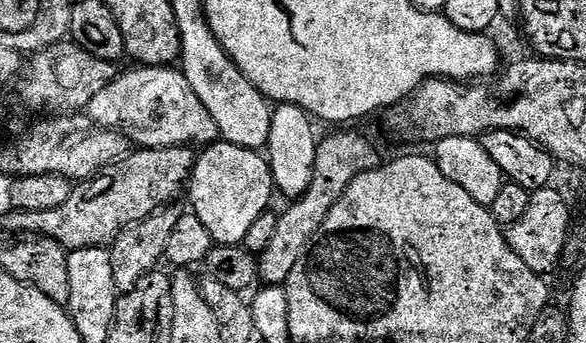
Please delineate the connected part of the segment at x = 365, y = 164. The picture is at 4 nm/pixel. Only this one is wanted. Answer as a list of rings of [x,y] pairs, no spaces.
[[[340,128],[337,134],[332,134],[329,138],[321,137],[316,147],[314,156],[314,176],[310,180],[310,188],[301,198],[295,199],[292,206],[283,215],[276,219],[274,236],[270,239],[270,244],[259,254],[260,263],[259,281],[269,286],[279,286],[290,276],[294,264],[298,264],[298,256],[312,241],[312,237],[318,232],[322,220],[334,208],[334,204],[346,192],[346,188],[362,172],[375,170],[381,165],[382,157],[376,151],[376,146],[364,134],[352,130],[356,128]]]

